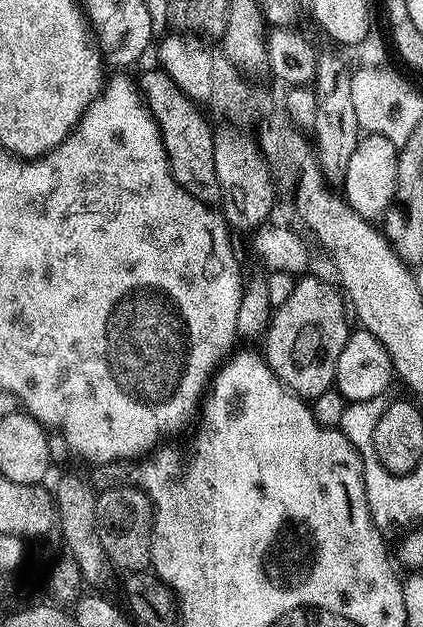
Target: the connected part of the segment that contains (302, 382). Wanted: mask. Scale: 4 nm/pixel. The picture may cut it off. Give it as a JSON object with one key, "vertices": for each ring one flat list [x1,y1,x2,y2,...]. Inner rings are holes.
{"vertices":[[310,275,295,279,288,302,271,315,270,327,264,333,267,364,286,387,303,398,319,396,324,390,335,387,340,350,344,350,352,331,352,325,346,321,348,304,343,293,333,283,330,285,328,281]]}

